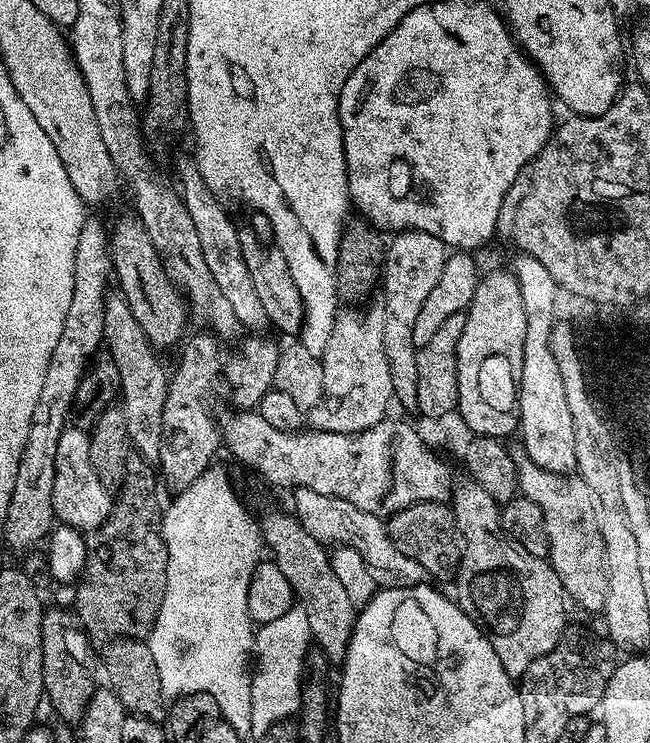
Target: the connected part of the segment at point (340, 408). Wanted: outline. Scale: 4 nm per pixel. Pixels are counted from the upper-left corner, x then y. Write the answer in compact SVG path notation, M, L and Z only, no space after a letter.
M376 306L369 312L360 310L340 310L336 313L334 330L330 330L330 338L326 338L326 346L319 349L322 362L322 398L318 398L318 406L307 413L307 423L318 432L361 432L377 424L389 415L388 403L393 403L392 383L390 382L390 366L386 362L386 354L382 346L383 307Z

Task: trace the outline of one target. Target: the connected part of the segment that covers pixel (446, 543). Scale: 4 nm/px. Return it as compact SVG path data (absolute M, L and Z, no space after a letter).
M427 500L406 506L402 510L393 512L386 520L388 533L406 558L414 558L418 566L429 577L437 576L444 580L455 577L456 569L460 567L461 545L458 543L456 530L456 516L447 503L439 500Z

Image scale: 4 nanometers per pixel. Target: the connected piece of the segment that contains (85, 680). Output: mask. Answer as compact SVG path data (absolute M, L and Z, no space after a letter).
M55 606L49 607L45 611L44 617L42 618L42 678L44 679L44 695L47 703L52 703L52 708L61 716L63 723L68 726L79 725L80 719L86 714L86 706L90 706L90 698L95 694L98 687L98 660L92 657L92 647L94 647L93 641L90 639L84 627L80 625L80 617L76 615L72 608L57 608Z

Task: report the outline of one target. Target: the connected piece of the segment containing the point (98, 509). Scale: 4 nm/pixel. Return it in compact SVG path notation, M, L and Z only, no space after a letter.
M79 426L65 427L58 439L54 457L53 514L61 525L79 528L88 534L108 521L114 503L113 493L98 478L94 462L90 462L90 435Z

